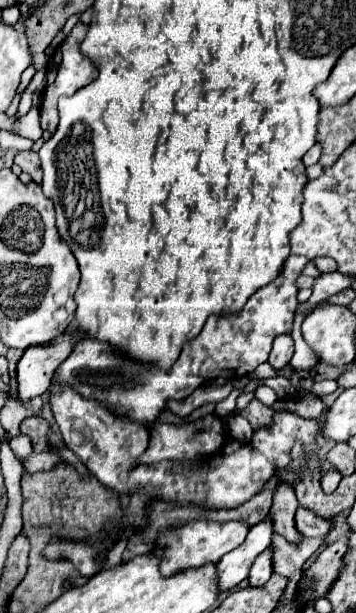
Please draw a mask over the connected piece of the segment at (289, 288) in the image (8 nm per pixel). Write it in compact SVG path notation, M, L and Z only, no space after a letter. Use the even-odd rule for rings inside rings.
M290 255L280 275L264 289L258 289L240 309L240 313L232 317L210 317L202 329L202 335L192 341L194 351L190 351L190 345L186 343L170 373L120 359L120 355L112 355L112 349L106 343L84 337L72 339L72 353L56 369L52 383L64 387L66 381L74 381L72 387L82 397L106 401L116 407L116 413L134 417L138 423L152 423L166 407L166 399L184 399L202 385L198 383L198 375L210 379L214 377L214 371L232 371L232 377L240 379L268 359L274 337L292 331L292 319L298 305L296 279L300 277L306 263L308 259Z

